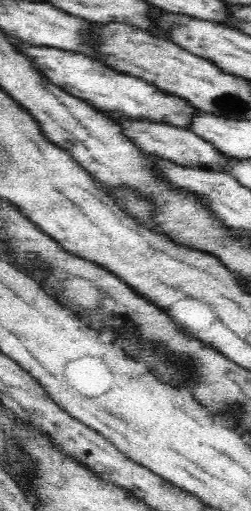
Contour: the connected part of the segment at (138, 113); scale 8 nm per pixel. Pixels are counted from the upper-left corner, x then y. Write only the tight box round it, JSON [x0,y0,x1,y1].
[16,42,200,129]

